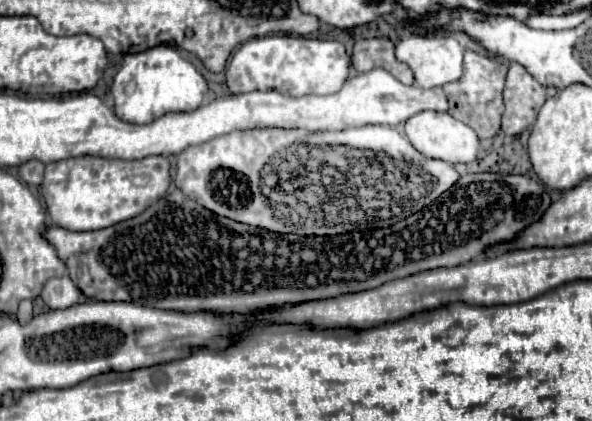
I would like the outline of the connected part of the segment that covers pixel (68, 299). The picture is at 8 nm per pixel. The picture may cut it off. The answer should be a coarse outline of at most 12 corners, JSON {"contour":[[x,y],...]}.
{"contour":[[68,275],[46,281],[40,297],[50,309],[66,309],[80,291]]}

